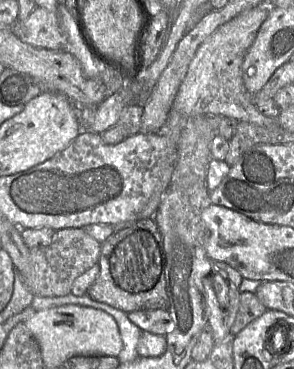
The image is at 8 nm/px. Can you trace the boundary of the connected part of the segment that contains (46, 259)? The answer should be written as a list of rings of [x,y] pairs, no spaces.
[[[83,228],[61,229],[56,232],[52,243],[43,248],[29,248],[23,239],[22,243],[29,252],[29,266],[27,266],[27,273],[18,266],[16,270],[33,296],[47,298],[70,294],[75,279],[98,264],[102,244]]]

